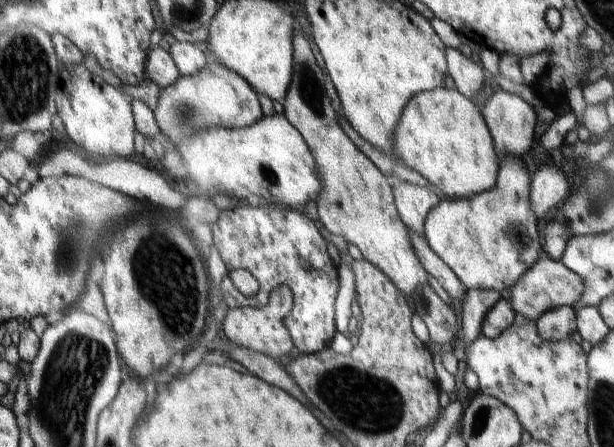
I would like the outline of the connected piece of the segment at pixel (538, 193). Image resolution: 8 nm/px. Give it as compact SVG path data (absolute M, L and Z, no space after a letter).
M545 164L531 176L532 211L541 224L544 223L546 213L554 209L562 199L567 198L568 191L570 191L570 183L557 165Z

